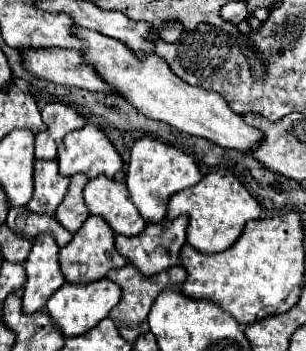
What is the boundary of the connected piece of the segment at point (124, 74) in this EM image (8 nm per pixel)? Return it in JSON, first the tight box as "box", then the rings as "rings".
{"box":[77,27,263,153],"rings":[[[83,27],[77,29],[77,35],[87,41],[89,49],[85,51],[85,57],[89,65],[93,65],[97,73],[143,115],[177,127],[183,133],[209,139],[223,149],[237,149],[241,153],[253,153],[253,149],[259,147],[259,143],[263,141],[263,133],[251,125],[245,125],[245,119],[231,111],[223,95],[187,85],[185,81],[175,77],[175,73],[171,73],[167,63],[159,57],[149,55],[139,61],[123,43],[113,41],[111,37],[105,37],[101,33],[87,31]]]}

